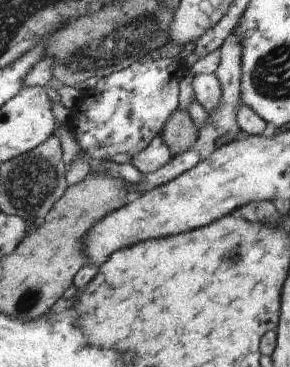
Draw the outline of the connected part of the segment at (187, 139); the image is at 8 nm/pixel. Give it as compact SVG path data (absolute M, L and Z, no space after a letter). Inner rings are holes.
M179 109L172 114L162 133L172 157L187 152L196 143L199 128L188 109L186 111Z

